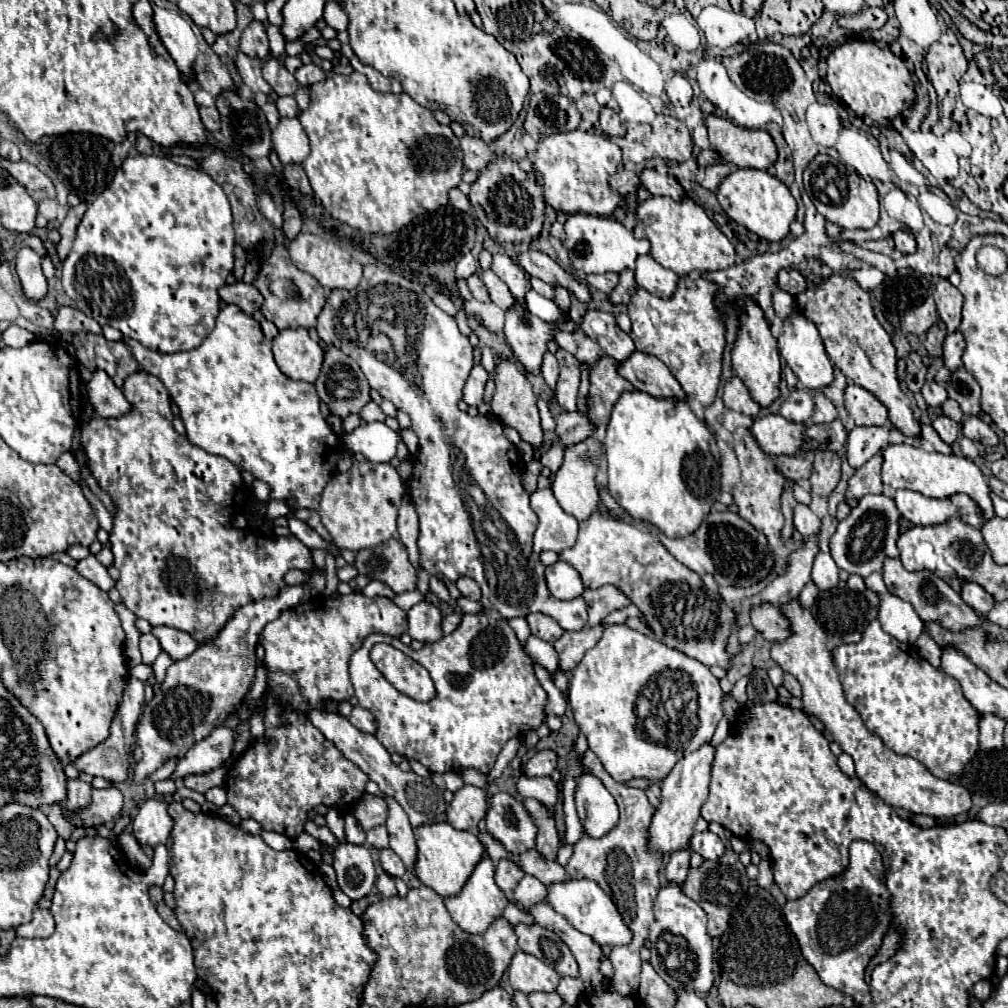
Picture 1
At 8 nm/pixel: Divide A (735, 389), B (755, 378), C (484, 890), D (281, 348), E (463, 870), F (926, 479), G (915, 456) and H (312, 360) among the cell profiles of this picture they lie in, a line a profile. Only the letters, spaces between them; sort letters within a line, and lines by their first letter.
A
B
C
D H
E
F G

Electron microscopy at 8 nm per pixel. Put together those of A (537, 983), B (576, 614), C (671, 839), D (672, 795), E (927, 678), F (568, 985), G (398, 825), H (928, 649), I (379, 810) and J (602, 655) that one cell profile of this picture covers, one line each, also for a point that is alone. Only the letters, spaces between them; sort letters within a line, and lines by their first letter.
A
B
C D
E
F
G
H
I
J

